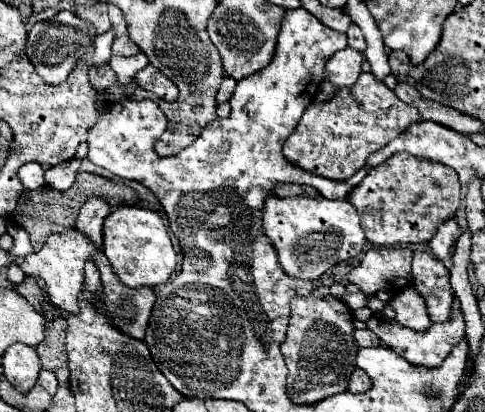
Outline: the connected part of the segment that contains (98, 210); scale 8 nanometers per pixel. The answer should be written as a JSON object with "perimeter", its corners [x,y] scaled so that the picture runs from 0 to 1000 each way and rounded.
{"perimeter":[[[181,483],[177,498],[165,507],[165,532],[157,532],[157,556],[186,575],[202,609],[210,609],[210,551],[214,532],[223,527],[227,502],[210,483]]]}

